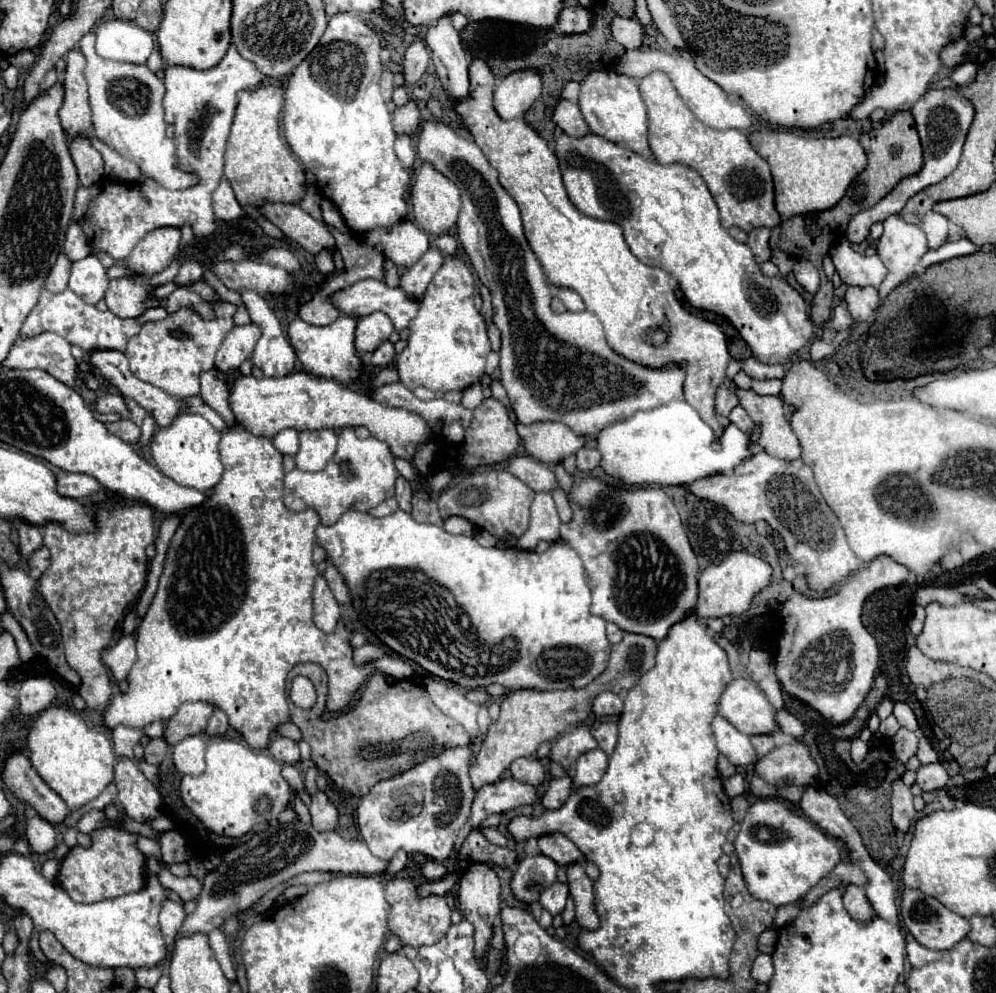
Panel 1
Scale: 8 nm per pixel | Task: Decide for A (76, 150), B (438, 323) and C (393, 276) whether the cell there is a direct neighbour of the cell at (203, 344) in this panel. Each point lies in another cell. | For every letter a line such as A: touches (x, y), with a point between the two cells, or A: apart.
A: apart
B: apart
C: apart

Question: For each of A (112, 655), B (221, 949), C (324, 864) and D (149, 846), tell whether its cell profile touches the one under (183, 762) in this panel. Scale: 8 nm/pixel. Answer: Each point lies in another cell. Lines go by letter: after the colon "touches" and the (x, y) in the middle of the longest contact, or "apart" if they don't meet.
A: apart
B: apart
C: apart
D: apart

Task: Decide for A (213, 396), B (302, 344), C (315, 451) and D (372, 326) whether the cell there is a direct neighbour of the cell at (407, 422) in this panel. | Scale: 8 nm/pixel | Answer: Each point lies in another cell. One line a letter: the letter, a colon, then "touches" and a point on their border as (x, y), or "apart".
A: touches (228, 401)
B: touches (325, 378)
C: touches (318, 429)
D: apart

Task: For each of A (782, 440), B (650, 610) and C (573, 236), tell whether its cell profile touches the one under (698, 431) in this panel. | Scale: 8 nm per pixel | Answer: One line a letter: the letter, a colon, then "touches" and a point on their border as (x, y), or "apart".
A: touches (760, 432)
B: touches (626, 486)
C: touches (702, 418)

